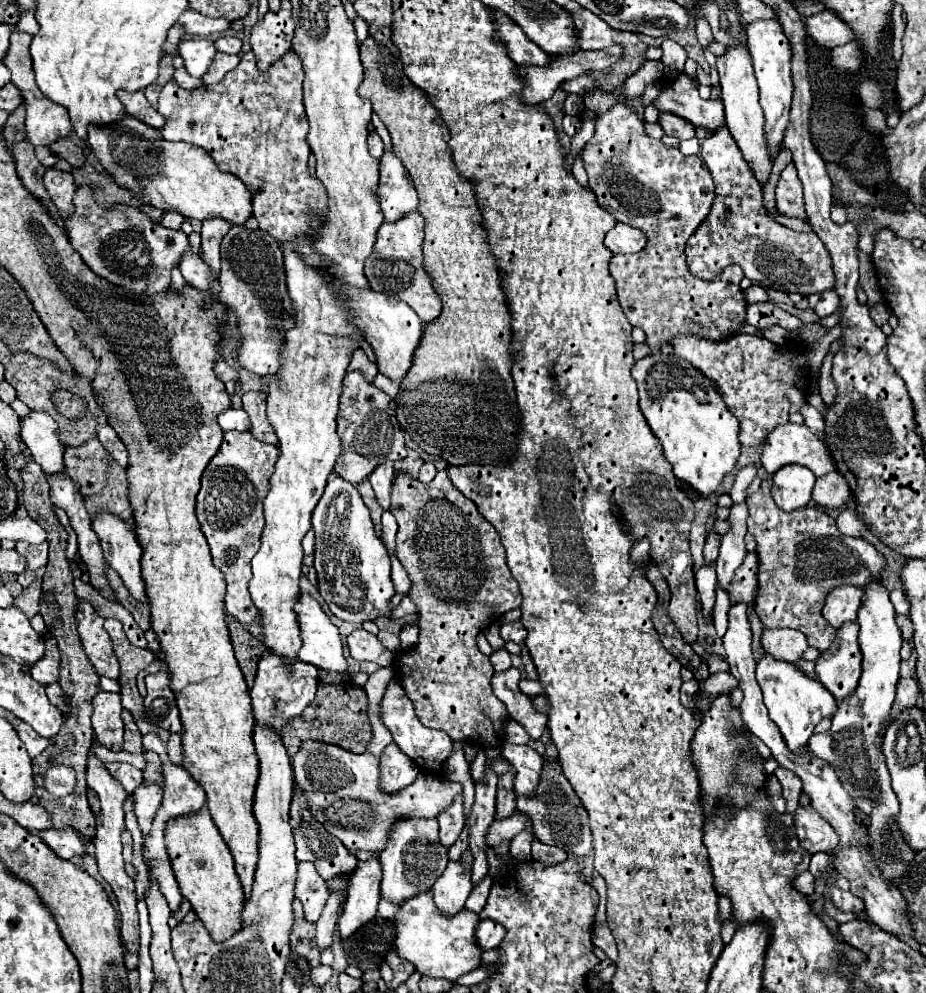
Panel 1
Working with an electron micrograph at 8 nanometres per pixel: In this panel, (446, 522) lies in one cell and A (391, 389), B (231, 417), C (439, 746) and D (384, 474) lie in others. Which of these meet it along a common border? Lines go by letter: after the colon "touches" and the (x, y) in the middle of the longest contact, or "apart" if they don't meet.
A: apart
B: apart
C: touches (417, 716)
D: touches (390, 490)

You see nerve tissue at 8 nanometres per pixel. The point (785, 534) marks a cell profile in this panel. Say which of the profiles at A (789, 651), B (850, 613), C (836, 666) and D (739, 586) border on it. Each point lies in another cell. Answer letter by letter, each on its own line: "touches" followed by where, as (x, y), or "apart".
A: touches (793, 629)
B: touches (825, 602)
C: touches (831, 642)
D: touches (756, 575)

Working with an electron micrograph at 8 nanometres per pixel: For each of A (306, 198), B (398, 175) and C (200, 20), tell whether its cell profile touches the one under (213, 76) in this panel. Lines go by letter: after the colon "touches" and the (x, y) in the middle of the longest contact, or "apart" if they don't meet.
A: touches (224, 75)
B: apart
C: apart

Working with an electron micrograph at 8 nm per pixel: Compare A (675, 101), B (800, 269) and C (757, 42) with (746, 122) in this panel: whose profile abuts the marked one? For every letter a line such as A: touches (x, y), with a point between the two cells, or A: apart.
A: touches (723, 110)
B: touches (743, 156)
C: touches (759, 102)

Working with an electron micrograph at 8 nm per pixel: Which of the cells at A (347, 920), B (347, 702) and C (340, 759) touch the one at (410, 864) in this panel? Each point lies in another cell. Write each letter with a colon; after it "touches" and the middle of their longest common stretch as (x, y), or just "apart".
A: touches (381, 875)
B: apart
C: touches (402, 820)

